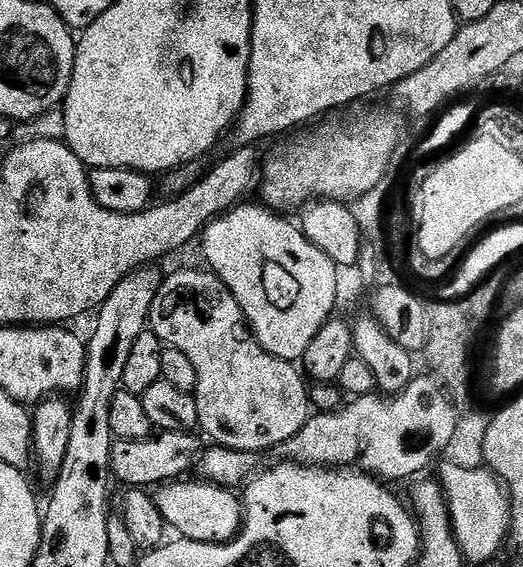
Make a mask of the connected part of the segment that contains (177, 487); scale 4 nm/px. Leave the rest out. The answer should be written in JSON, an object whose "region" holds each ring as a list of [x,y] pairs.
{"region":[[[175,480],[169,484],[157,487],[154,494],[156,508],[164,516],[167,527],[171,531],[179,530],[183,539],[191,542],[231,542],[237,538],[242,528],[242,508],[233,489],[225,486],[215,486],[205,480],[186,482]]]}

